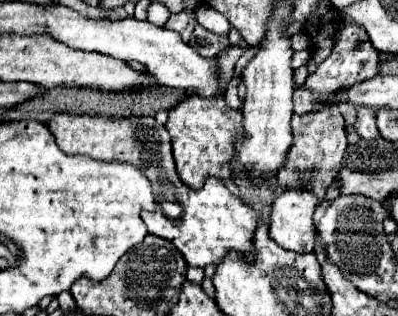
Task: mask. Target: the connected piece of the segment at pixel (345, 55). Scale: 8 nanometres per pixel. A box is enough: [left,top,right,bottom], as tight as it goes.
[302,23,380,95]

